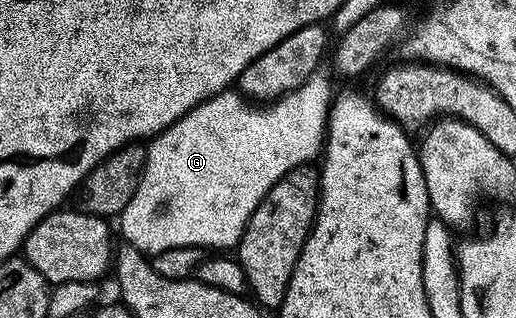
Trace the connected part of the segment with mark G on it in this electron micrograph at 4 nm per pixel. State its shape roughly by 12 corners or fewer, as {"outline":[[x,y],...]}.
{"outline":[[330,84],[217,92],[145,145],[122,240],[230,250],[317,161]]}

